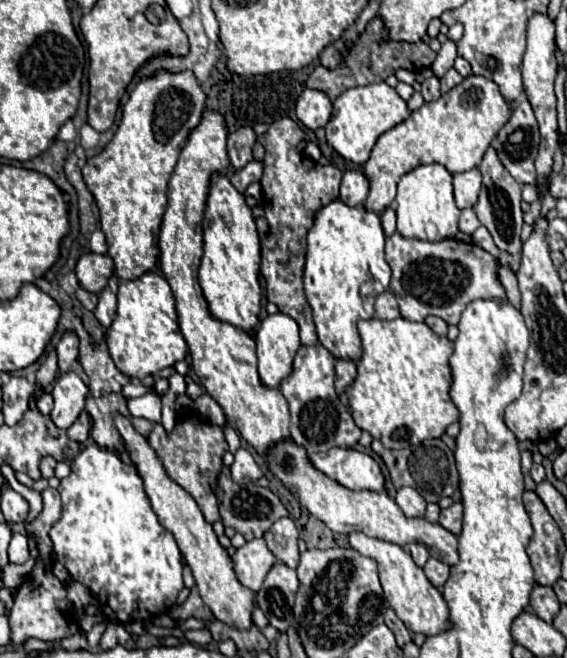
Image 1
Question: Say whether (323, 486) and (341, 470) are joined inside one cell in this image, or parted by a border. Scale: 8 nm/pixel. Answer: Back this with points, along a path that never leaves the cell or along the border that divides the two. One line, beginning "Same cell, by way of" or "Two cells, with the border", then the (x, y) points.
Two cells, with the border (309, 455), (312, 464), (318, 470), (324, 472), (326, 476), (337, 480), (342, 486), (350, 488), (350, 490), (371, 490), (375, 492)

